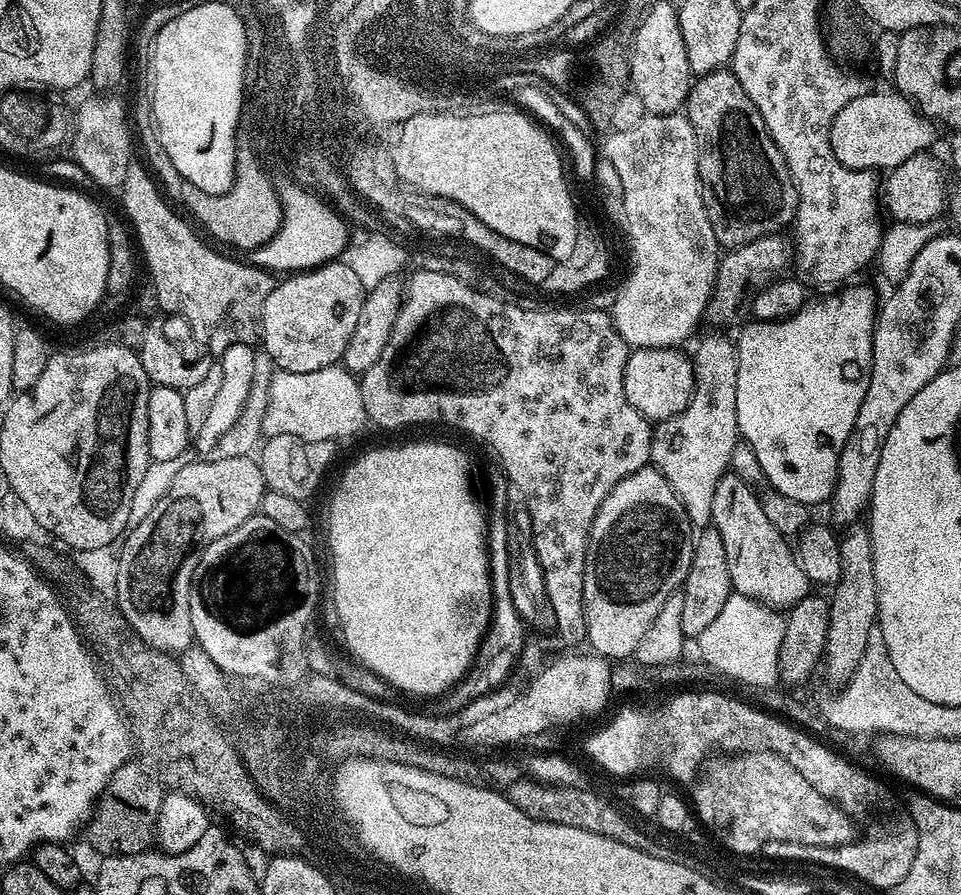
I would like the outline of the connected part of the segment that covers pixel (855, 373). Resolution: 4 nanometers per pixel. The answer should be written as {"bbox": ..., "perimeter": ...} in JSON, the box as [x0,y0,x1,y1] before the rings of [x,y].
{"bbox":[735,283,878,506],"perimeter":[[[853,283],[839,289],[840,296],[832,296],[829,300],[809,299],[792,316],[784,320],[765,320],[763,322],[751,322],[740,332],[740,337],[735,337],[736,357],[738,358],[738,406],[736,417],[740,427],[740,436],[752,447],[756,455],[756,464],[764,471],[768,479],[767,487],[778,494],[786,494],[786,498],[794,498],[794,502],[802,502],[809,506],[815,506],[823,502],[831,501],[836,491],[836,481],[840,478],[840,455],[850,438],[850,434],[856,425],[858,418],[858,406],[862,406],[862,398],[866,398],[866,390],[870,386],[870,374],[872,373],[872,335],[876,325],[876,313],[878,311],[878,296],[871,292],[864,284]]]}

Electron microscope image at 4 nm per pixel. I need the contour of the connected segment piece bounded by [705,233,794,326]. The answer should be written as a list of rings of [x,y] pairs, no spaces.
[[[783,233],[764,235],[754,242],[747,243],[746,246],[729,249],[721,257],[720,264],[716,268],[715,286],[705,312],[707,323],[712,323],[712,326],[728,324],[734,321],[743,310],[745,312],[751,297],[757,290],[771,283],[776,274],[781,273],[778,271],[785,268],[787,260],[789,263],[793,252],[793,241]]]

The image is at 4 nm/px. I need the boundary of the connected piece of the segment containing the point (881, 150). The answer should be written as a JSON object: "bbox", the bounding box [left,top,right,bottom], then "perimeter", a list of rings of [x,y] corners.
{"bbox":[830,90,937,170],"perimeter":[[[869,90],[846,102],[846,106],[842,106],[840,113],[834,117],[830,142],[840,164],[847,168],[891,170],[904,160],[932,148],[937,125],[923,115],[909,97],[889,92]]]}

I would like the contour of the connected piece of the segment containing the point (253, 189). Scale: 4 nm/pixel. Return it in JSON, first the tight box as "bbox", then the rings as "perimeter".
{"bbox":[195,164,280,250],"perimeter":[[[244,164],[244,168],[236,167],[236,177],[232,179],[230,190],[217,196],[208,194],[206,212],[200,212],[195,223],[201,229],[204,227],[213,236],[213,241],[221,240],[232,248],[245,250],[261,248],[271,238],[272,228],[280,229],[276,224],[276,206],[279,203],[280,193],[269,173],[264,168],[256,172],[256,164]]]}

